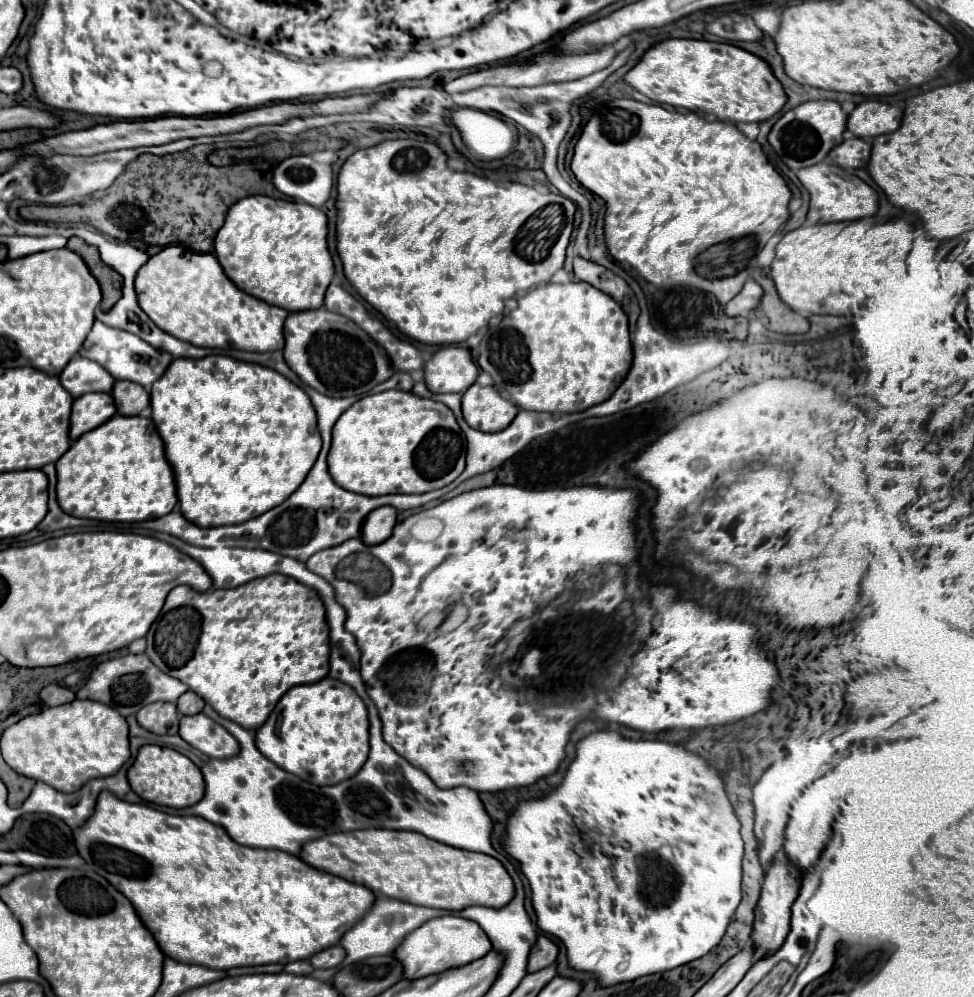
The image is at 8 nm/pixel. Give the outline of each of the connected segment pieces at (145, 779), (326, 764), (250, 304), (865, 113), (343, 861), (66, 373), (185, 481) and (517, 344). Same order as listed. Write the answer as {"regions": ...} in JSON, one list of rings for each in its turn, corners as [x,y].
{"regions":[[[[146,744],[140,748],[134,764],[128,768],[128,782],[142,800],[154,802],[158,806],[186,808],[204,796],[204,778],[200,768],[184,754],[156,744]]],[[[324,678],[316,684],[302,684],[288,690],[282,700],[272,710],[268,722],[256,730],[256,746],[258,750],[276,766],[304,778],[312,784],[338,784],[342,780],[352,778],[368,758],[368,712],[362,698],[348,684]]],[[[168,246],[152,256],[136,276],[140,308],[168,334],[202,348],[238,348],[248,352],[274,352],[284,348],[284,320],[288,310],[242,292],[222,270],[214,254]]],[[[866,100],[852,110],[848,118],[848,130],[858,138],[874,138],[894,132],[900,126],[900,120],[902,108],[878,100]]],[[[372,828],[328,834],[316,842],[308,842],[300,856],[318,870],[338,874],[340,878],[362,884],[390,898],[430,908],[464,910],[476,904],[502,908],[514,896],[514,880],[500,860],[480,852],[440,844],[418,832]]],[[[74,356],[68,362],[60,374],[60,382],[72,394],[72,398],[86,392],[110,392],[114,386],[114,378],[106,368],[82,356]]],[[[206,356],[206,358],[174,358],[172,366],[152,384],[150,390],[150,404],[152,404],[152,420],[156,424],[156,430],[164,442],[166,458],[172,466],[174,480],[176,484],[178,502],[174,509],[180,510],[190,522],[196,522],[198,526],[224,526],[224,524],[240,524],[244,520],[250,520],[254,516],[260,516],[268,512],[270,508],[282,504],[306,478],[310,468],[314,466],[318,452],[322,448],[322,438],[316,426],[316,412],[312,404],[308,402],[308,396],[304,394],[302,388],[292,384],[288,378],[278,374],[272,368],[260,366],[260,364],[250,364],[242,360],[234,360],[230,356]]],[[[550,282],[518,298],[516,310],[482,336],[478,366],[492,376],[500,394],[522,410],[570,414],[606,402],[630,372],[632,358],[628,316],[614,298],[586,282]]]]}

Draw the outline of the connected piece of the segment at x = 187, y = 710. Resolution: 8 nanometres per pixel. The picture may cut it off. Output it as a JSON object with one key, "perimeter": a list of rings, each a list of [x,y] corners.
{"perimeter":[[[192,690],[184,692],[178,698],[178,712],[180,714],[198,714],[198,712],[202,712],[202,708],[204,708],[204,700]]]}

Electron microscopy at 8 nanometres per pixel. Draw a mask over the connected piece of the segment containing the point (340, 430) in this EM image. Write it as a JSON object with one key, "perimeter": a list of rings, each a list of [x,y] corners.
{"perimeter":[[[386,390],[352,404],[334,424],[328,468],[334,482],[366,496],[424,494],[448,486],[462,474],[466,436],[454,412],[412,392]]]}

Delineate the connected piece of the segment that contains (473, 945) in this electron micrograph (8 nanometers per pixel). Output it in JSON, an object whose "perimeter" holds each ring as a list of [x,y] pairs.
{"perimeter":[[[440,916],[432,922],[426,922],[420,930],[408,934],[408,938],[404,938],[404,946],[400,946],[400,950],[394,954],[400,954],[400,958],[404,958],[404,966],[408,966],[408,978],[412,980],[428,974],[438,974],[454,966],[464,966],[482,958],[490,950],[490,938],[474,920],[466,920],[460,916]]]}

